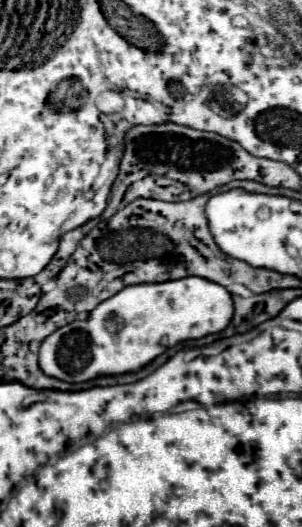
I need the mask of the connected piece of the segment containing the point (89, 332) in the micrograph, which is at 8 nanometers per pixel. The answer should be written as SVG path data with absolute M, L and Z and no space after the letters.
M188 276L162 284L126 286L98 304L86 318L78 318L40 346L40 368L46 376L80 384L108 374L138 372L168 346L222 332L234 316L230 292L206 278Z

